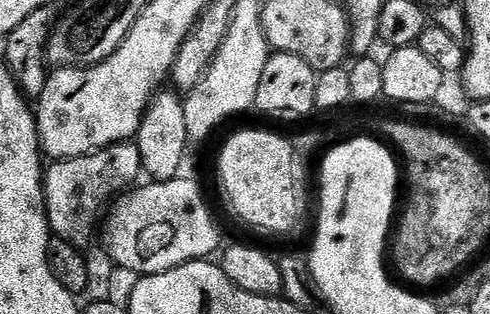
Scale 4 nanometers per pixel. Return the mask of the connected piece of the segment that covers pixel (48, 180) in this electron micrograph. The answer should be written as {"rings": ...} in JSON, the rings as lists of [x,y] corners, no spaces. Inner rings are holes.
{"rings":[[[132,140],[81,158],[53,161],[44,172],[44,203],[53,235],[74,246],[83,247],[84,242],[91,240],[95,230],[97,233],[98,223],[109,203],[125,193],[135,183],[132,181],[141,177],[141,174],[140,153]]]}

